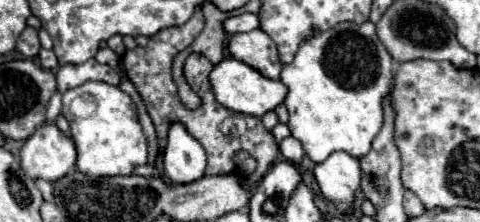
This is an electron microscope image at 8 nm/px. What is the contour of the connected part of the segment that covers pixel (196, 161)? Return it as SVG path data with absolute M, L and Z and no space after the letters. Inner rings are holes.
M170 124L164 148L164 174L174 184L188 184L204 176L206 154L202 146L178 124Z

